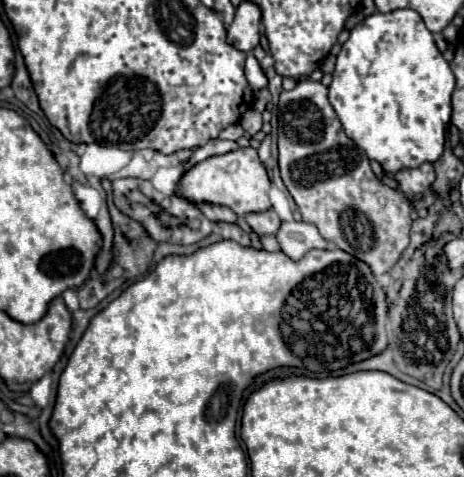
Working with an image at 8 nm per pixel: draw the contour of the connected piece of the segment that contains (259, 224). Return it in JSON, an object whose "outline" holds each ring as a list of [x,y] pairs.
{"outline":[[[269,208],[265,212],[257,212],[257,214],[247,214],[245,220],[259,236],[263,236],[263,234],[273,236],[273,234],[277,234],[277,230],[281,226],[281,220],[273,208]]]}

